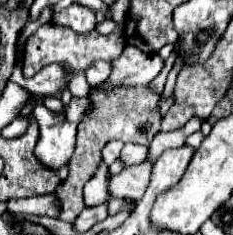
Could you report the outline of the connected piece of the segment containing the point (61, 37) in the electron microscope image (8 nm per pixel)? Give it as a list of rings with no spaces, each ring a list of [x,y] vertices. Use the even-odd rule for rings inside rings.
[[[46,23],[26,41],[22,71],[24,71],[24,77],[34,77],[42,67],[46,67],[50,63],[56,63],[56,61],[66,61],[72,71],[76,71],[76,69],[86,71],[96,59],[104,59],[104,61],[116,59],[122,53],[124,43],[126,43],[124,35],[118,35],[118,33],[100,35],[98,31],[90,31],[86,35],[78,35],[70,27],[60,27],[60,25]]]

